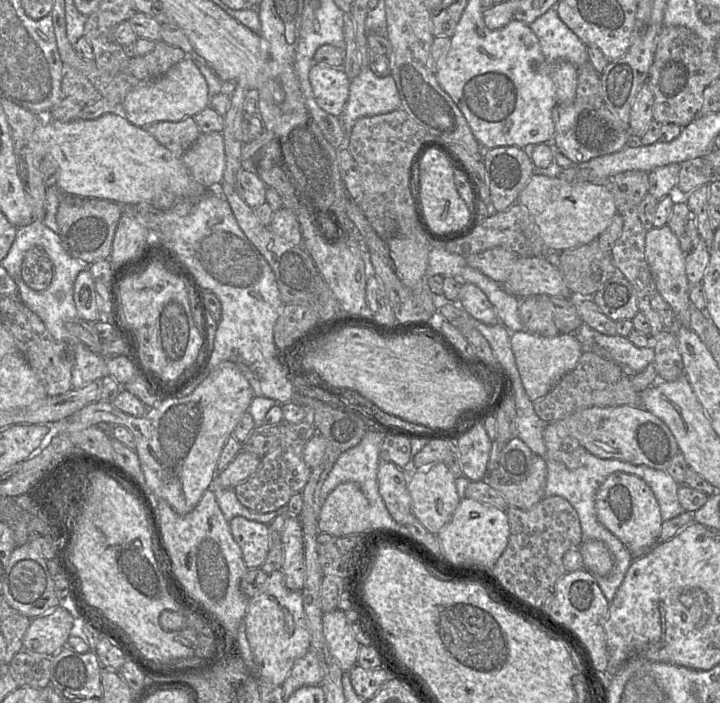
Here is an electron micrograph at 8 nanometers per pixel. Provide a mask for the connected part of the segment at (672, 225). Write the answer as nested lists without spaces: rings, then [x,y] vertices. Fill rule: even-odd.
[[[678,197],[667,226],[673,231],[679,240],[682,251],[686,254],[695,246],[695,239],[699,235],[695,217],[683,197]]]

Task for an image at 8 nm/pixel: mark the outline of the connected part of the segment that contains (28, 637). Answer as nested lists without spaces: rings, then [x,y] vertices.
[[[60,606],[31,619],[23,638],[23,649],[48,656],[57,654],[67,646],[73,623],[73,616]]]

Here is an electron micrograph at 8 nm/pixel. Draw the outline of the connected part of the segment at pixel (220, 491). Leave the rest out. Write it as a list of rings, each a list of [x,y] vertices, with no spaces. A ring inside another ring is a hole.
[[[218,476],[215,477],[208,490],[211,490],[216,498],[225,519],[229,522],[234,517],[240,516],[248,520],[270,524],[278,515],[293,515],[286,506],[269,513],[257,513],[244,506],[235,495],[233,489],[225,489],[218,484]]]

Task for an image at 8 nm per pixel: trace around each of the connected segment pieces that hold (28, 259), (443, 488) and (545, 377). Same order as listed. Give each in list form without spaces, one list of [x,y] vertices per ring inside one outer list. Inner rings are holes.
[[[40,247],[28,250],[21,265],[21,280],[35,291],[47,289],[52,280],[52,263]]]
[[[443,463],[416,468],[409,474],[408,491],[412,501],[415,517],[431,533],[438,534],[448,523],[461,499],[457,493],[455,478]]]
[[[521,330],[511,332],[510,340],[523,388],[532,402],[543,398],[565,374],[573,370],[584,351],[573,334],[546,337]]]

